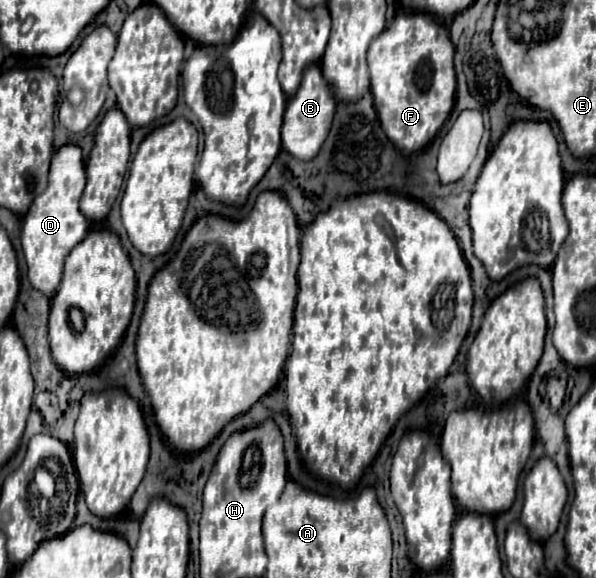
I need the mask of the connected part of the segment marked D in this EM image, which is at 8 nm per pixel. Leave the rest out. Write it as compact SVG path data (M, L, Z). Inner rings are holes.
M65 144L55 150L51 158L51 170L49 170L49 186L47 190L33 200L33 206L23 216L23 228L21 228L21 246L23 256L27 262L27 276L35 290L53 296L63 272L63 262L71 248L79 244L87 230L89 230L89 218L81 214L81 194L85 190L85 164L81 156L81 148L73 144Z

